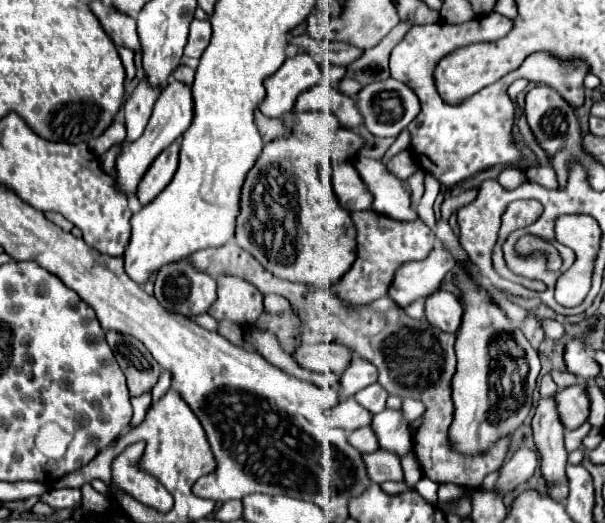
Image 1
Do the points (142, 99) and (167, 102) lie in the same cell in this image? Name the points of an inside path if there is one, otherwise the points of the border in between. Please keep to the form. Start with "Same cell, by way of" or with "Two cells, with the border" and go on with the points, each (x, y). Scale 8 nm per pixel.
Two cells, with the border (124, 141), (132, 144), (141, 137), (151, 117), (157, 98), (160, 96), (160, 91)

